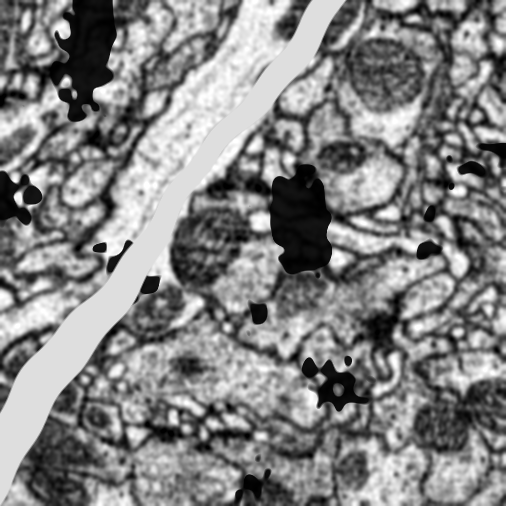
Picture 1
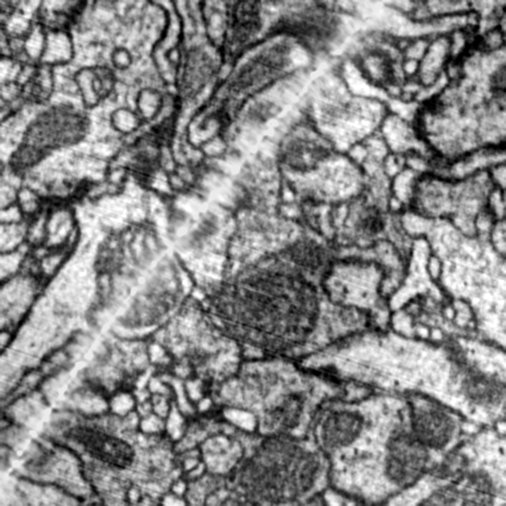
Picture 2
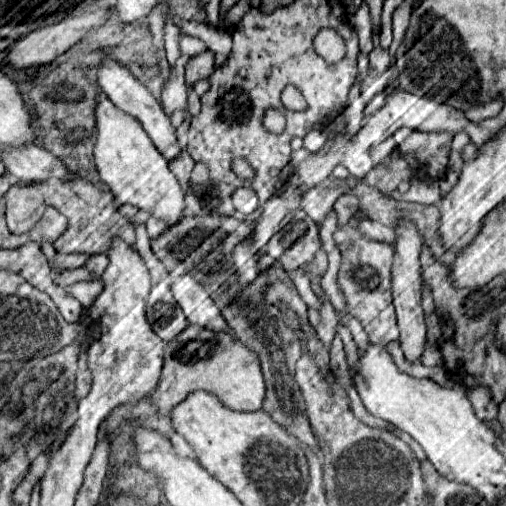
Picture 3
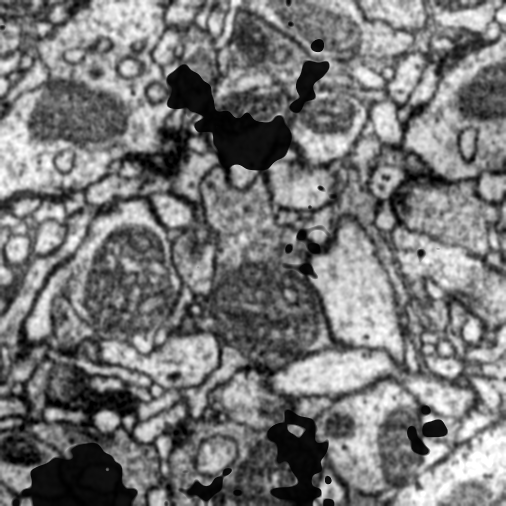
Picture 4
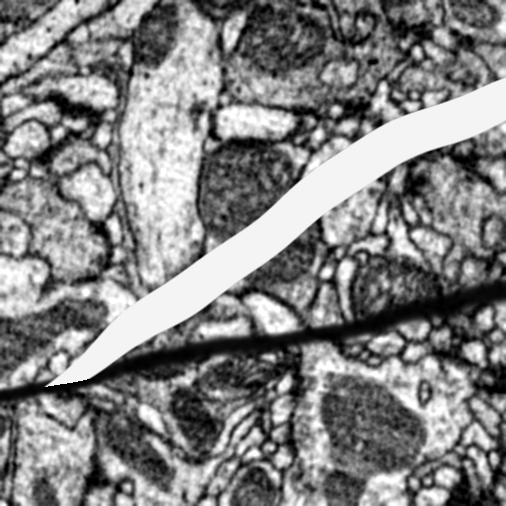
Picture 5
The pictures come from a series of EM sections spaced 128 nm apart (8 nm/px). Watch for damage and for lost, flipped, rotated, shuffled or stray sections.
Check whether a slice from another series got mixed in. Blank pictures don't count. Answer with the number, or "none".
3

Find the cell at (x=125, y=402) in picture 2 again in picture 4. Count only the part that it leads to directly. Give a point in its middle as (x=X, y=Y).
(x=108, y=419)

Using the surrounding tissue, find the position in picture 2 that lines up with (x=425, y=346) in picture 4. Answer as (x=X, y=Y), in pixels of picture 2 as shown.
(x=430, y=339)

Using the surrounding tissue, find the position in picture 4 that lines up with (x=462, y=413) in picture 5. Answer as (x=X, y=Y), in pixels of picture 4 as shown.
(x=5, y=144)

